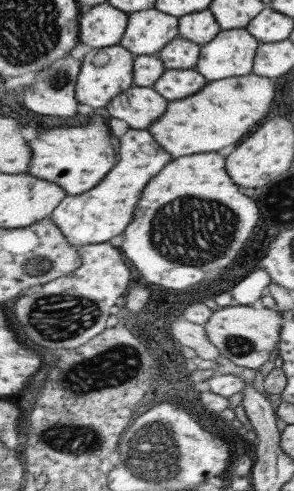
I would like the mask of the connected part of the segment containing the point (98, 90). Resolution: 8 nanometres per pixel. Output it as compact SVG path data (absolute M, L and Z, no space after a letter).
M119 44L104 49L89 49L80 63L75 80L74 96L77 103L93 109L105 107L110 100L133 84L132 67L134 56Z

